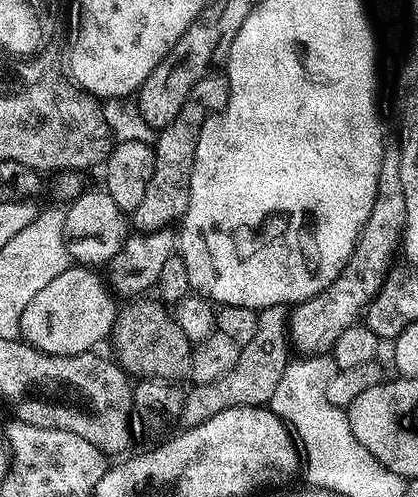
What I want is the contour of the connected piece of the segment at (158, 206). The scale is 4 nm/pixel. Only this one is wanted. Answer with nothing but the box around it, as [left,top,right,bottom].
[131,73,229,234]

